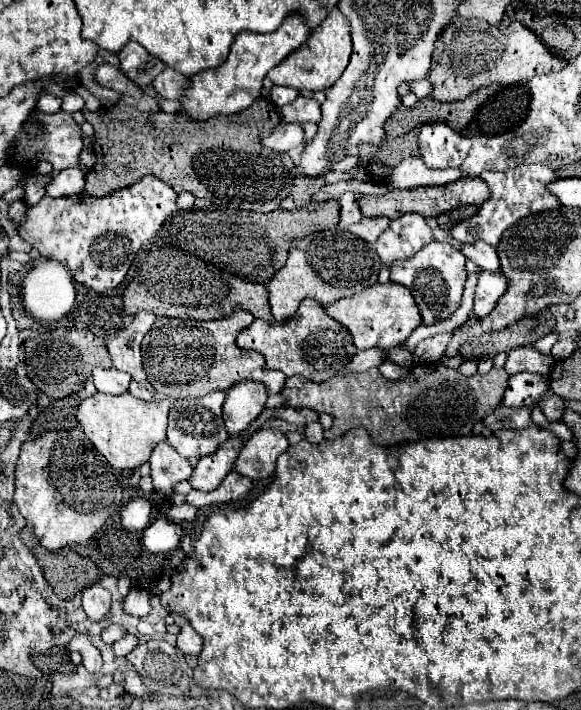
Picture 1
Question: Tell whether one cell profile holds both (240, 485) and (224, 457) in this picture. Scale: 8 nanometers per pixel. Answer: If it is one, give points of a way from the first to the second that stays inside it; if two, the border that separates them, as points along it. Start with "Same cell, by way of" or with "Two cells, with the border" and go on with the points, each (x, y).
Two cells, with the border (193, 490), (211, 492), (211, 490), (214, 490), (221, 484), (223, 478), (233, 469)

